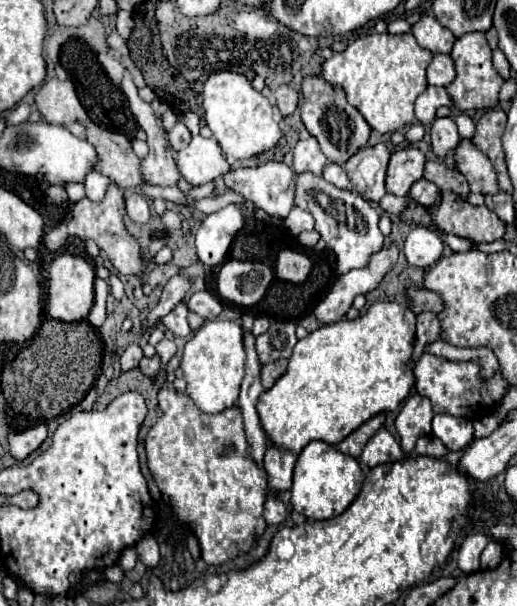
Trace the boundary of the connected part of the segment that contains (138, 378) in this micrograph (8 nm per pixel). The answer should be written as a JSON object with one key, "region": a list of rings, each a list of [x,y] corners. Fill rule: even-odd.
{"region":[[[132,368],[128,372],[122,372],[120,376],[112,378],[104,390],[104,394],[98,398],[98,404],[106,406],[110,404],[114,398],[118,398],[124,392],[136,390],[144,396],[146,406],[148,406],[148,418],[156,418],[156,408],[158,408],[158,400],[156,400],[156,388],[152,384],[152,380],[148,376],[144,376],[138,368]]]}

